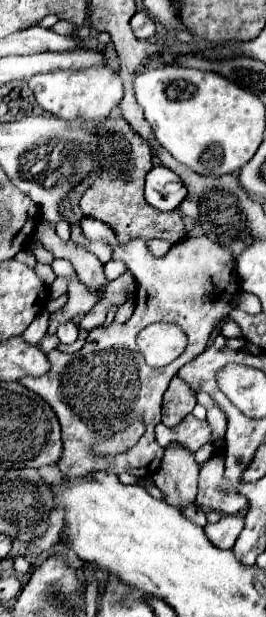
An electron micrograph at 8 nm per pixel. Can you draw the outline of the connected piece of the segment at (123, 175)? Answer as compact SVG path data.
M108 116L96 128L98 132L98 152L100 164L94 172L92 186L84 192L80 200L80 210L84 216L102 220L108 224L122 244L132 238L160 238L168 240L172 246L186 238L186 228L180 212L160 212L144 200L144 180L152 170L152 148L140 138L138 132L122 116Z

